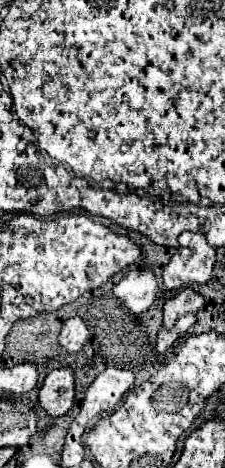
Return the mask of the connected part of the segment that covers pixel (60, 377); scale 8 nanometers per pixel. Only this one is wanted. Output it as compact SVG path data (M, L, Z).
M58 368L46 374L38 392L38 402L48 416L64 416L74 404L74 376L70 368Z

